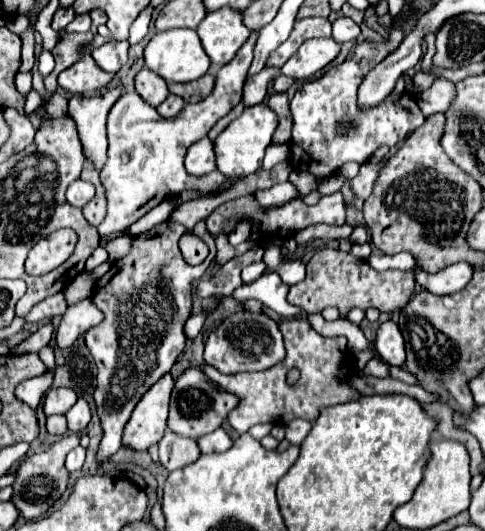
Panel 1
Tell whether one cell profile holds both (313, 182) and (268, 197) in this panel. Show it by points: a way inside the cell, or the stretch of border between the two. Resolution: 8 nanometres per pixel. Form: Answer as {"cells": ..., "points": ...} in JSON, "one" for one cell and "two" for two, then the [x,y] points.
{"cells":"two","points":[[289,180],[294,186],[296,186],[297,190],[301,192],[301,196],[304,197]]}

